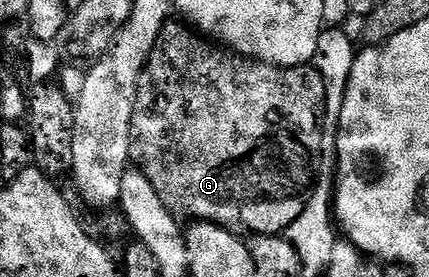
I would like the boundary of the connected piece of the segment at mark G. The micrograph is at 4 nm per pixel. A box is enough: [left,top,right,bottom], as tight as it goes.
[131,22,339,236]

